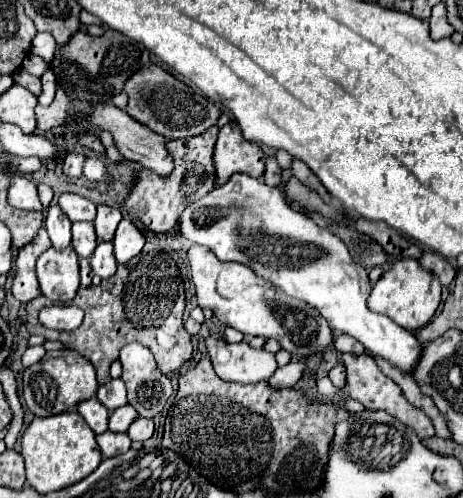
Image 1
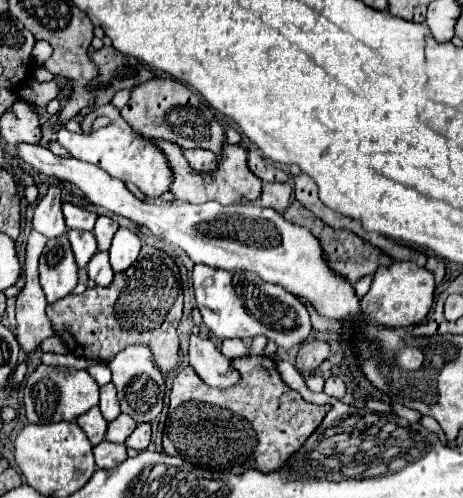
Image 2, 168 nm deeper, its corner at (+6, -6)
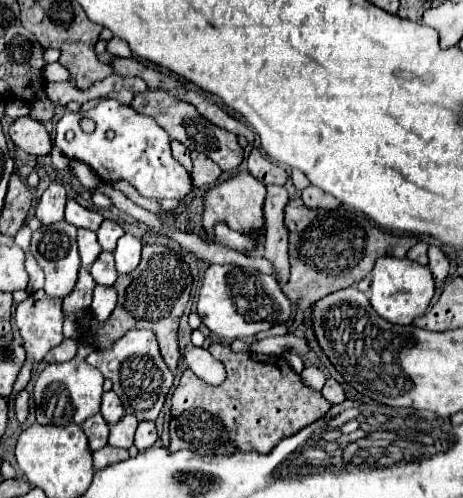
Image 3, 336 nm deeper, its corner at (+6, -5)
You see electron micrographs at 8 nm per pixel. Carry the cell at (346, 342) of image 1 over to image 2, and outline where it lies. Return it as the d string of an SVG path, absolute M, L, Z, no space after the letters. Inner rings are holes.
M305 340L297 352L297 370L313 372L329 354L329 344L323 340Z

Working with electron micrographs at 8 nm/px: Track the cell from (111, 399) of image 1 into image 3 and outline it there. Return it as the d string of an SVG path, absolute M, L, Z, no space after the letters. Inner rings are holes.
M113 391L103 393L101 415L105 417L105 421L107 421L109 425L115 425L115 423L123 417L123 407L121 407L121 401L117 399L117 395L115 395Z

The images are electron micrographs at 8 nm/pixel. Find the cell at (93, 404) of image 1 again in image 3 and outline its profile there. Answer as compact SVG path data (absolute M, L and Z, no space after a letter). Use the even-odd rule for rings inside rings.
M101 413L89 417L89 419L83 423L83 431L85 431L85 435L87 435L87 439L89 439L89 447L91 447L93 451L97 451L97 449L101 449L101 447L107 445L109 425L105 423L105 419L103 419Z

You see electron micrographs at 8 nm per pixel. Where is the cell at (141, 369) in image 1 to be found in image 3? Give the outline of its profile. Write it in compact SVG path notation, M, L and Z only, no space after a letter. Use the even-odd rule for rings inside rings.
M131 329L127 331L111 349L105 351L93 351L85 359L91 367L99 369L103 377L109 377L113 381L113 391L119 395L125 413L135 415L139 421L155 421L163 401L167 397L167 391L173 385L173 373L165 365L153 331L143 329Z

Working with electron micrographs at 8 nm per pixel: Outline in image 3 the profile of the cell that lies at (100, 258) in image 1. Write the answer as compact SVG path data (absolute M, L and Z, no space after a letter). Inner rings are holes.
M103 251L103 253L95 259L93 267L89 267L89 273L93 275L93 279L95 279L99 285L113 285L115 279L117 279L113 255Z

